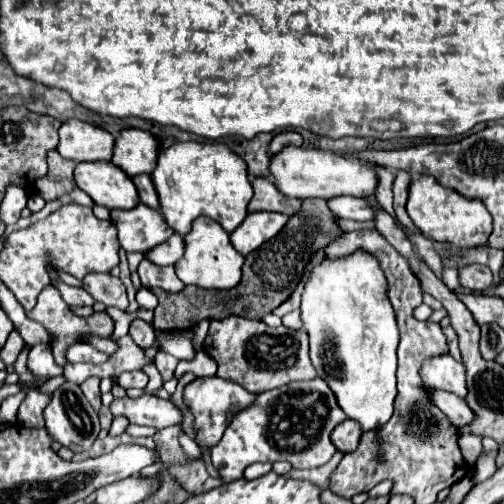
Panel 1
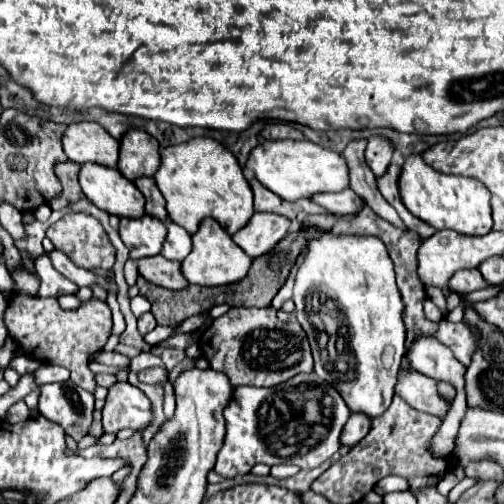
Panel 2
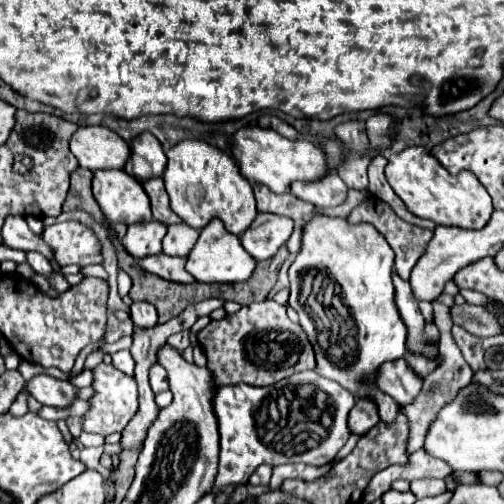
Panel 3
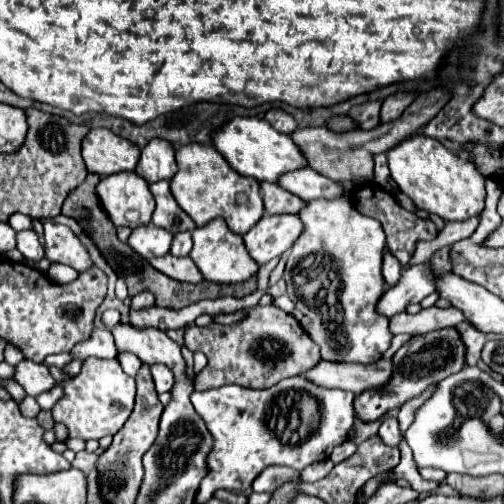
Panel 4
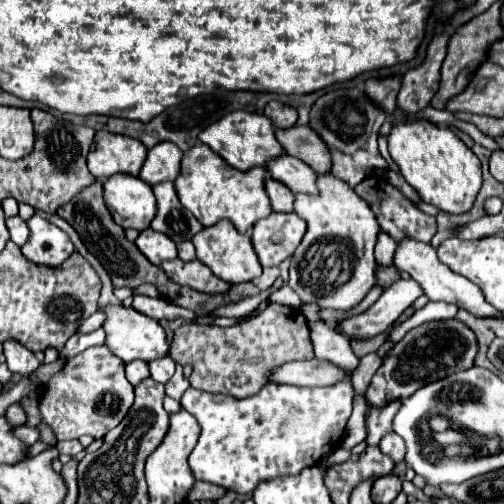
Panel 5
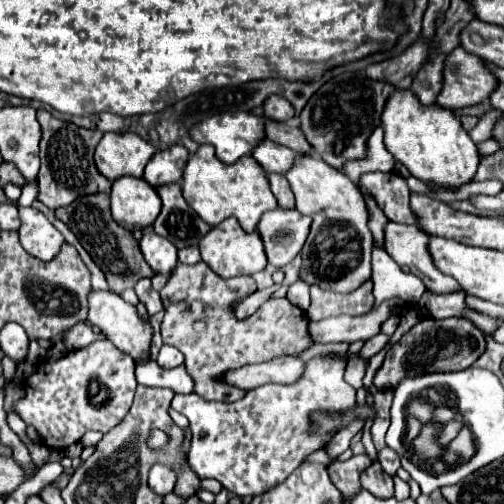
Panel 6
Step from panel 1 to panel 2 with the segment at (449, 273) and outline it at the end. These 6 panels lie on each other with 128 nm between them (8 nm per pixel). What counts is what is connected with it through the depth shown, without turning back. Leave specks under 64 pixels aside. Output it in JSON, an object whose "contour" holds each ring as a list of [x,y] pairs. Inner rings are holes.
{"contour":[[[478,268],[460,270],[448,282],[448,288],[452,292],[462,292],[462,294],[468,294],[468,292],[474,292],[474,290],[482,290],[482,288],[488,288],[488,286],[490,286],[490,282],[484,280],[484,276],[480,274]]]}

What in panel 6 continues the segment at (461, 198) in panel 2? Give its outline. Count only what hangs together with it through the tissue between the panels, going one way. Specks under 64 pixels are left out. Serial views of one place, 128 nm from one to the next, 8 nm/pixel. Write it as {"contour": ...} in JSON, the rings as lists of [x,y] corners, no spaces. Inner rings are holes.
{"contour":[[[396,88],[382,112],[382,126],[386,148],[410,170],[412,176],[438,186],[460,186],[474,178],[480,156],[476,144],[452,110],[436,104],[424,106],[412,90]]]}

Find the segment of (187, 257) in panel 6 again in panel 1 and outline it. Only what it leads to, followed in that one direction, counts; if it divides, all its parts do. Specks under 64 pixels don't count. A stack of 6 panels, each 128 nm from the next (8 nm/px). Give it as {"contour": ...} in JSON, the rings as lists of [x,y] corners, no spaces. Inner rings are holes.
{"contour":[[[174,232],[164,244],[156,246],[154,252],[146,254],[146,258],[150,258],[152,262],[156,262],[160,266],[176,264],[182,256],[184,256],[184,236],[178,232]]]}

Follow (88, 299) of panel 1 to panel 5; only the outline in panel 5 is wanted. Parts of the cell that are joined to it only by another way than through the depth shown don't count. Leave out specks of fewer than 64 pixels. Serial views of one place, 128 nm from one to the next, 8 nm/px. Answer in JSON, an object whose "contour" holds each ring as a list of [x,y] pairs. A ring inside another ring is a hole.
{"contour":[[[16,214],[16,216],[10,216],[8,220],[6,220],[6,226],[8,226],[8,230],[10,230],[10,238],[18,244],[18,246],[22,246],[24,244],[24,240],[28,240],[28,226],[26,226],[26,222]]]}

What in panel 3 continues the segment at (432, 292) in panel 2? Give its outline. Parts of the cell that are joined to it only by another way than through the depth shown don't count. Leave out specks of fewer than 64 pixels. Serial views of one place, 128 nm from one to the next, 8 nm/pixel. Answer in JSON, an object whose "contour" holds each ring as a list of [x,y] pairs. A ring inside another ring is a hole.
{"contour":[[[436,301],[433,302],[432,305],[434,309],[434,322],[440,330],[438,348],[440,348],[440,354],[444,354],[444,358],[442,358],[442,366],[440,366],[434,374],[430,372],[430,374],[424,378],[424,386],[422,386],[420,394],[414,398],[414,402],[402,406],[402,414],[408,418],[408,426],[410,426],[410,434],[408,434],[408,440],[406,440],[408,454],[412,454],[412,452],[416,452],[416,450],[422,448],[426,430],[428,430],[430,422],[436,418],[436,414],[440,412],[440,408],[442,408],[446,402],[450,402],[462,386],[470,384],[470,382],[472,382],[472,376],[474,376],[472,368],[462,360],[462,354],[460,354],[460,350],[456,348],[452,337],[453,322],[450,316],[450,307]]]}

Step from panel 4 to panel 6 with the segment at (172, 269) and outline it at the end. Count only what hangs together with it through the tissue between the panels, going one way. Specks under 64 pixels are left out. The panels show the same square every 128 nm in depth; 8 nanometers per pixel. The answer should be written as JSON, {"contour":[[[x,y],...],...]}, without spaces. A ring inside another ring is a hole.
{"contour":[[[206,262],[194,266],[178,264],[168,284],[160,290],[166,316],[162,320],[164,344],[176,346],[184,356],[184,366],[194,378],[196,394],[206,400],[236,402],[246,392],[232,388],[218,380],[228,370],[272,360],[280,354],[298,354],[312,342],[308,340],[308,314],[298,306],[292,306],[288,298],[272,298],[264,302],[256,314],[246,320],[234,316],[234,301],[244,300],[257,289],[251,276],[236,276],[224,279],[218,276]]]}

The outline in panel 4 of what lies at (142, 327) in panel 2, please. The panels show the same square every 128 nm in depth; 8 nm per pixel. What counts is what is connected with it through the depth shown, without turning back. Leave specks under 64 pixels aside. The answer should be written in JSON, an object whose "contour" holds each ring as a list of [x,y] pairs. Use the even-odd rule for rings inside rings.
{"contour":[[[140,292],[140,294],[132,296],[130,306],[132,308],[148,308],[148,306],[154,306],[154,296],[150,292]]]}

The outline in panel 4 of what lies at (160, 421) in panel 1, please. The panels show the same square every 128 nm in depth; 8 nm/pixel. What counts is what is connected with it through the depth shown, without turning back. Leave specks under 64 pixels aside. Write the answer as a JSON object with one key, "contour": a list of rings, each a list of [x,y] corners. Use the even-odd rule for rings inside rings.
{"contour":[[[90,356],[84,360],[80,374],[62,382],[60,386],[64,390],[64,396],[54,404],[52,416],[54,422],[62,422],[68,428],[70,438],[98,440],[108,434],[112,436],[122,428],[122,424],[128,420],[134,408],[134,394],[136,394],[134,378],[124,374],[116,358],[104,360],[104,358]]]}

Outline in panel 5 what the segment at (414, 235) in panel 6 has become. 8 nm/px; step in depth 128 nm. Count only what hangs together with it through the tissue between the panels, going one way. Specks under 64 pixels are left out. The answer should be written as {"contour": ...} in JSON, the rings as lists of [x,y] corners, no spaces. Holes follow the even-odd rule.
{"contour":[[[404,238],[398,242],[396,252],[394,252],[394,266],[402,272],[408,272],[424,290],[424,294],[430,300],[442,300],[442,302],[450,302],[456,304],[458,308],[468,308],[472,314],[476,316],[502,316],[500,312],[496,312],[486,300],[484,294],[480,292],[480,288],[476,288],[476,284],[472,284],[470,280],[466,280],[464,276],[452,272],[448,266],[444,266],[438,256],[436,256],[436,248],[430,242],[418,242],[412,238]]]}

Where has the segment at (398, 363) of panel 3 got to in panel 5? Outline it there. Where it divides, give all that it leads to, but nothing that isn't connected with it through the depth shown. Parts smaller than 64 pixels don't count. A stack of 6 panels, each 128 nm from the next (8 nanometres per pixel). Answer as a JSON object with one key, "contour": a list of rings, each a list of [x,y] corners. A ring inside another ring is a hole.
{"contour":[[[306,360],[306,362],[284,362],[278,368],[272,368],[270,376],[276,384],[294,384],[294,386],[328,386],[344,378],[336,366],[324,360]]]}

